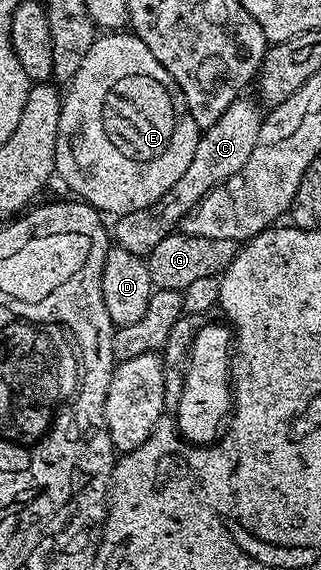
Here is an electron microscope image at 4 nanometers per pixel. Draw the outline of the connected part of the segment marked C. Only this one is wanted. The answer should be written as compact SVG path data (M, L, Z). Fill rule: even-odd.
M248 96L237 98L215 124L201 133L194 150L194 158L190 160L189 167L183 172L177 184L174 184L150 207L119 215L115 219L116 224L114 228L112 227L115 243L124 250L143 257L161 242L165 233L173 233L181 219L193 210L202 196L208 194L213 187L225 182L230 176L234 176L234 173L246 164L253 154L254 145L257 144L263 115L255 99L252 101Z

